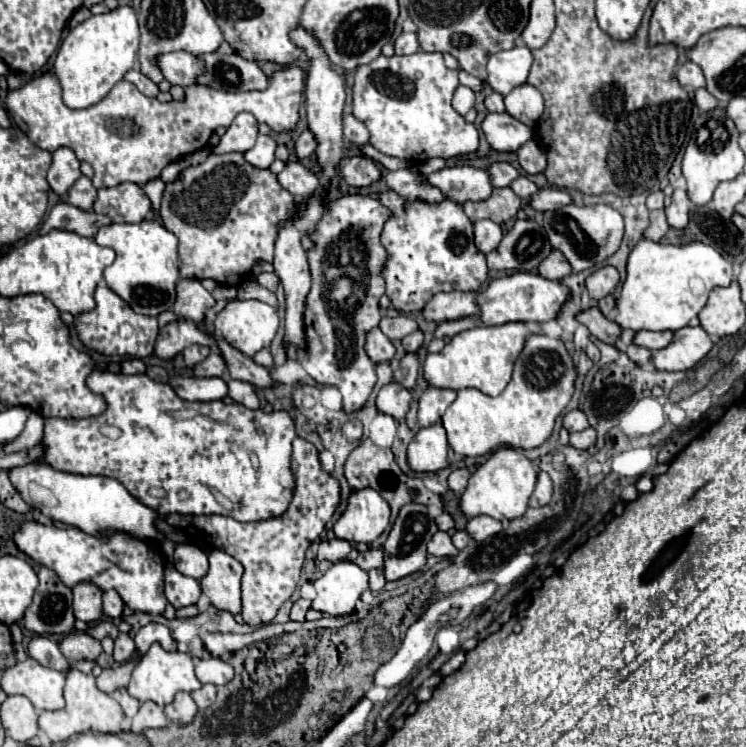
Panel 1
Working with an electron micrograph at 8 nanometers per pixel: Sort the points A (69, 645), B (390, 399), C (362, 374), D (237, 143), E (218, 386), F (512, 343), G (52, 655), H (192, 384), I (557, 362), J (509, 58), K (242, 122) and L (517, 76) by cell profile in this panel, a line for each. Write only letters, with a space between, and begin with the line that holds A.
A
B
C
D K
E H
F
G
I
J L

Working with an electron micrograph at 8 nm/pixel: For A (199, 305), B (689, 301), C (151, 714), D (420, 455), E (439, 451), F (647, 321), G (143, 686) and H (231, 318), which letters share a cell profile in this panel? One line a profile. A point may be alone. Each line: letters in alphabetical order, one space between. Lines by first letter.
A
B F
C
D E
G
H

